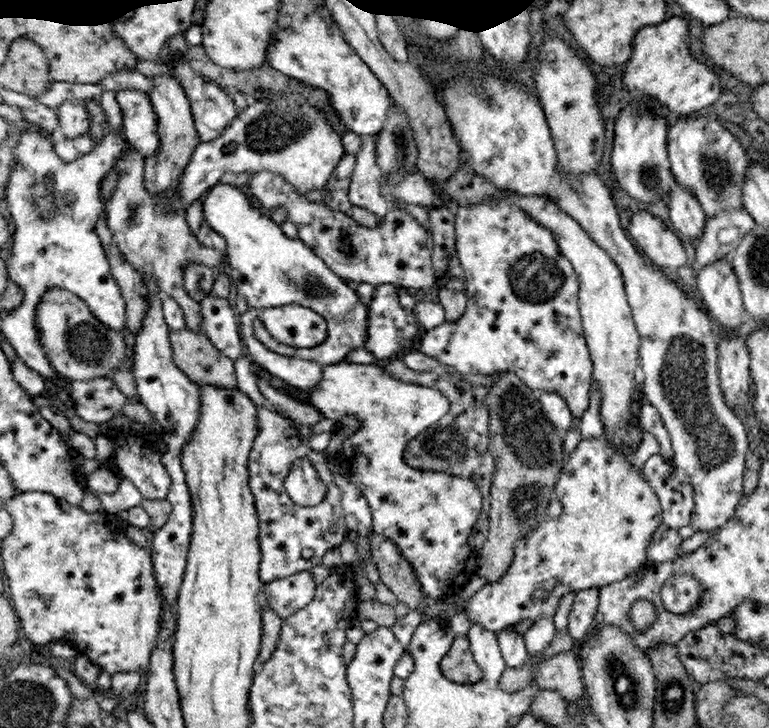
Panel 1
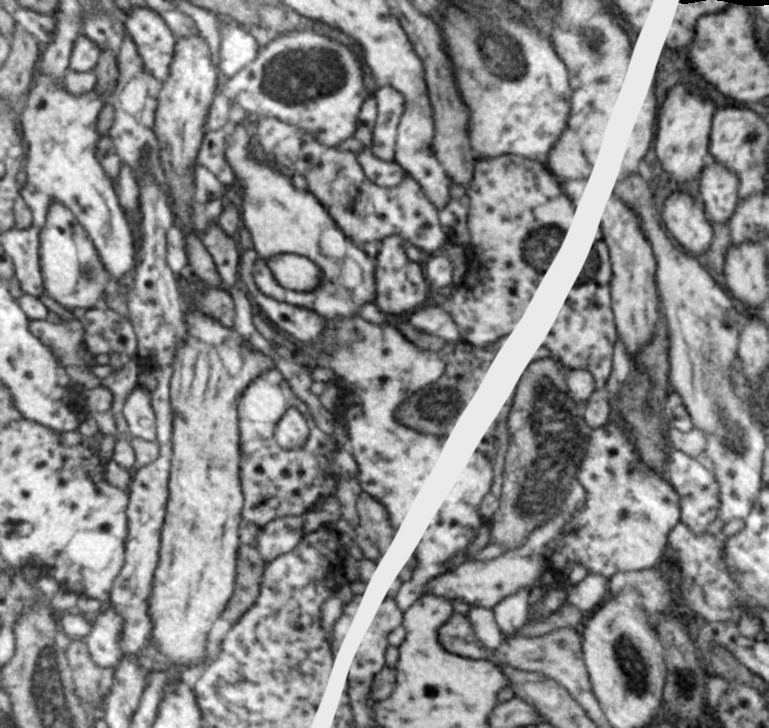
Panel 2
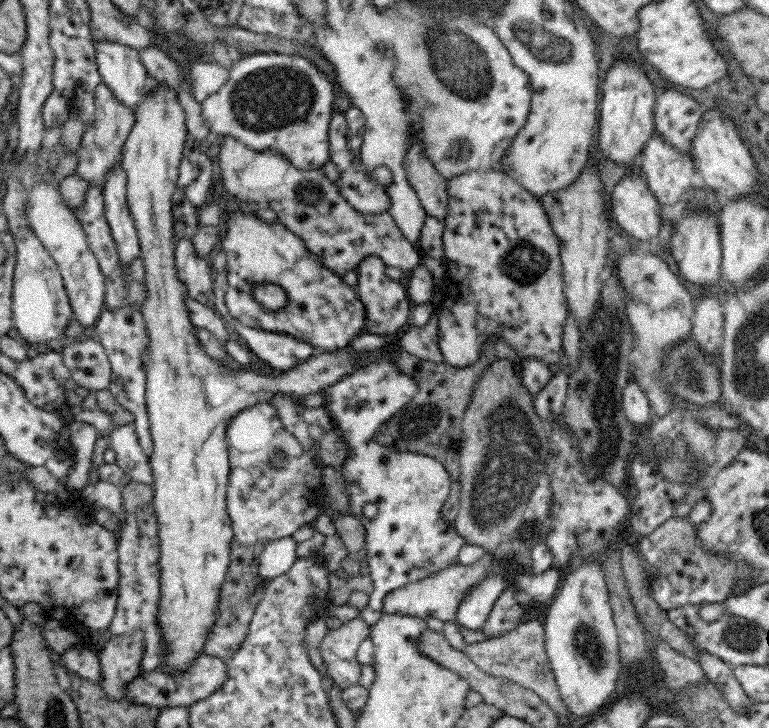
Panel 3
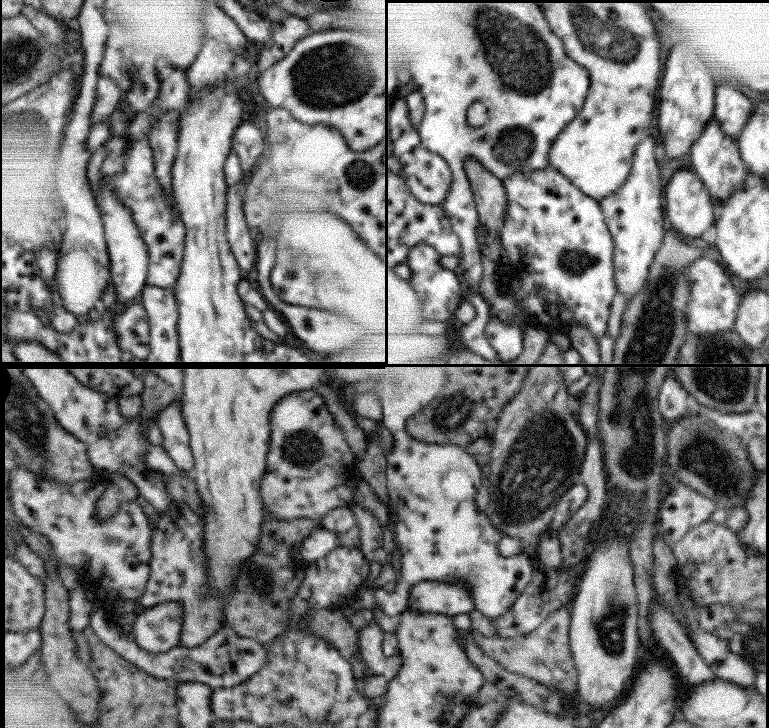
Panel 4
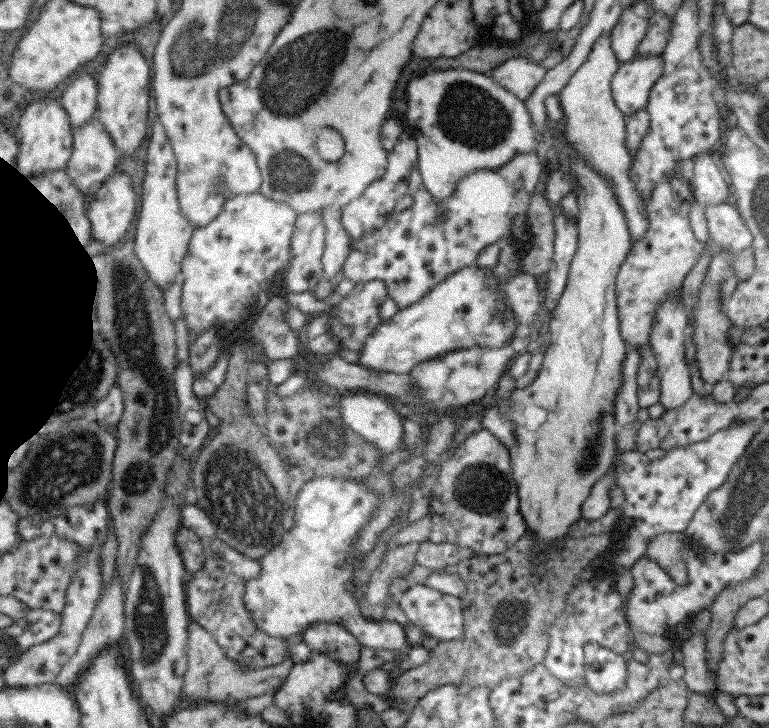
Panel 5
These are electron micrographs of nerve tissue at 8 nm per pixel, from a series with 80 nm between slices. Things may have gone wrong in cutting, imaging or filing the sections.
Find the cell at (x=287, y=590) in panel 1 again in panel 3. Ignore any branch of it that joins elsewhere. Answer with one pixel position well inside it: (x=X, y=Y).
(x=279, y=556)

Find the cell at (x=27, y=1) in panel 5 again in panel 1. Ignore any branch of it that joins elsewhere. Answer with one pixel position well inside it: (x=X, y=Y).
(x=701, y=2)

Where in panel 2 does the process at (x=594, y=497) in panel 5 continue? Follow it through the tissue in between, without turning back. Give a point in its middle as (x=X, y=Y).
(x=139, y=412)

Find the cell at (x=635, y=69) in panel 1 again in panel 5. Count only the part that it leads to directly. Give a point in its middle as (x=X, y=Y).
(x=63, y=36)

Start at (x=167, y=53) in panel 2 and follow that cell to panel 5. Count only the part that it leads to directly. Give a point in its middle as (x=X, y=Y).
(x=630, y=86)

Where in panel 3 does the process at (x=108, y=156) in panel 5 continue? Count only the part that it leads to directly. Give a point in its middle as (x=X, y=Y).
(x=666, y=170)

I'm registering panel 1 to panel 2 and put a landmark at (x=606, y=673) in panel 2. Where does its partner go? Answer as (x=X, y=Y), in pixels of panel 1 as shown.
(x=602, y=684)

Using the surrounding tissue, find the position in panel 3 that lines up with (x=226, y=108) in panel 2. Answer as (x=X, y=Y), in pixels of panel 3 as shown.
(x=194, y=139)

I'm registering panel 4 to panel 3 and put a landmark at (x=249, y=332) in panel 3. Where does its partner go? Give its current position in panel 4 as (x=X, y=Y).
(x=291, y=310)

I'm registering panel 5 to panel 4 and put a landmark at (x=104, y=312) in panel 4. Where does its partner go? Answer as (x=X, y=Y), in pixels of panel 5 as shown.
(x=686, y=373)

